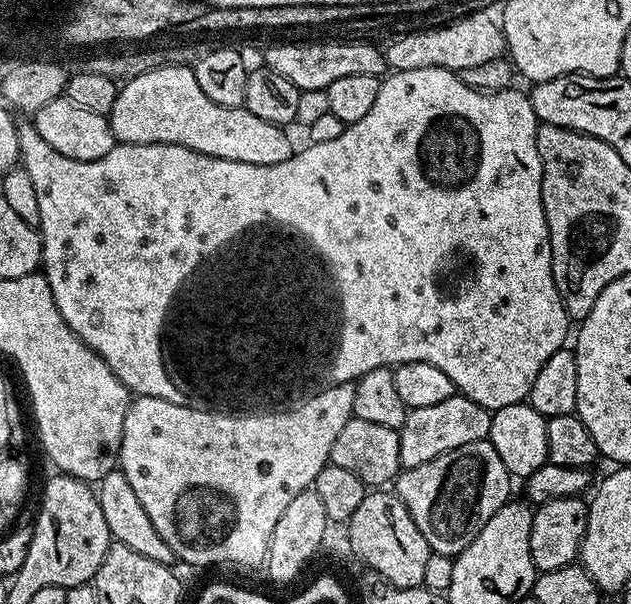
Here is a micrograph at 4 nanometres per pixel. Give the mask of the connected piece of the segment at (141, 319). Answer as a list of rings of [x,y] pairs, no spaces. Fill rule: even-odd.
[[[413,68],[388,73],[379,83],[377,101],[373,108],[369,108],[368,114],[361,116],[361,120],[344,128],[337,140],[311,142],[304,154],[303,151],[296,152],[289,160],[281,160],[281,164],[272,166],[241,164],[237,160],[205,156],[187,146],[164,142],[119,142],[112,150],[105,152],[101,160],[82,162],[69,156],[61,156],[57,148],[45,144],[45,140],[41,140],[41,132],[37,132],[34,124],[19,126],[19,154],[22,169],[29,172],[29,177],[33,179],[33,188],[37,191],[37,208],[41,211],[37,229],[39,237],[43,239],[41,272],[47,277],[47,283],[53,292],[57,312],[61,312],[65,324],[69,324],[72,332],[93,353],[105,360],[117,380],[121,380],[121,384],[125,384],[132,395],[148,394],[161,400],[176,401],[175,386],[167,382],[167,374],[163,374],[163,366],[159,366],[159,324],[171,294],[199,258],[214,250],[215,246],[235,234],[236,230],[242,230],[243,226],[248,226],[251,222],[276,222],[307,239],[318,257],[326,262],[330,273],[331,270],[335,273],[335,282],[339,288],[337,300],[338,303],[339,300],[341,302],[343,322],[341,318],[341,336],[339,338],[338,335],[337,345],[330,359],[332,383],[354,383],[373,368],[394,368],[402,366],[404,362],[424,362],[433,364],[433,368],[441,368],[441,372],[449,376],[456,391],[464,398],[494,412],[509,404],[524,401],[530,395],[533,380],[537,380],[537,372],[545,368],[545,360],[549,360],[553,352],[564,349],[566,342],[563,341],[567,338],[569,325],[567,309],[557,292],[557,284],[551,271],[551,241],[541,196],[543,161],[537,152],[536,133],[537,119],[533,104],[524,91],[522,94],[518,88],[512,88],[489,94],[485,90],[469,88],[469,84],[461,81],[454,70]]]

